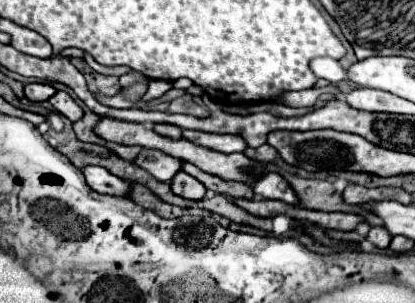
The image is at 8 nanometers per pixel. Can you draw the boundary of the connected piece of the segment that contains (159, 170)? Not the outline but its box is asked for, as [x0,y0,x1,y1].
[135,149,183,183]

